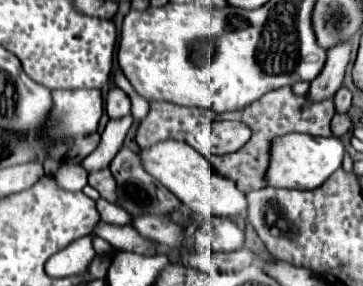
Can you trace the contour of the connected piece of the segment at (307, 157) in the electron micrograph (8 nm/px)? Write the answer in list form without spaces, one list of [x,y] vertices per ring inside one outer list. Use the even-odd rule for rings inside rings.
[[[287,133],[271,141],[271,159],[265,171],[265,183],[287,189],[315,189],[331,173],[341,167],[345,147],[337,137],[311,137],[303,133]]]

